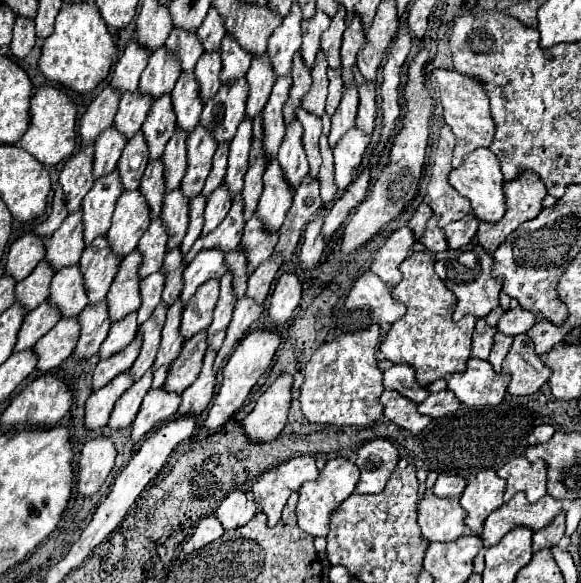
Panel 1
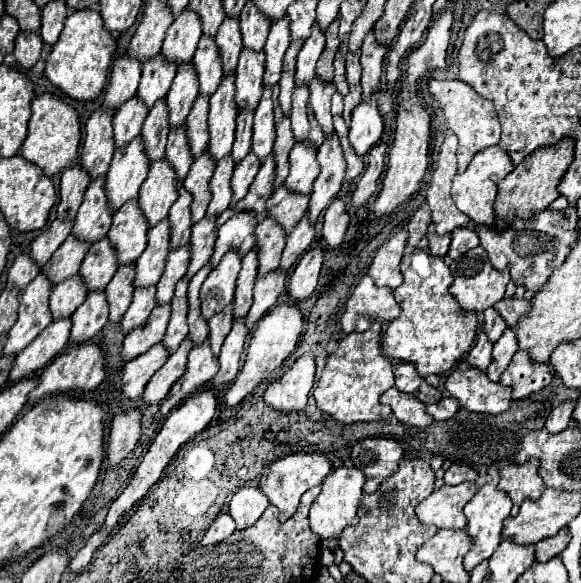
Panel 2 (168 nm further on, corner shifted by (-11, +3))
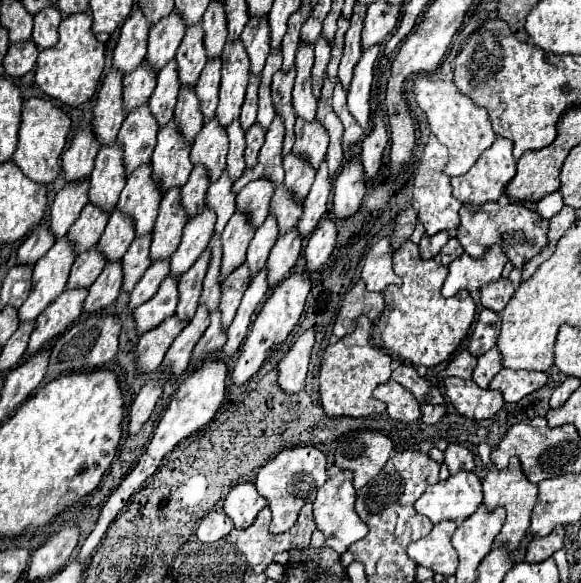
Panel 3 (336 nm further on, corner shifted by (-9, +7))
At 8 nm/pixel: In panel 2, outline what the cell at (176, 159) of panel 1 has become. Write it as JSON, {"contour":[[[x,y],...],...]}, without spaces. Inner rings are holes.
{"contour":[[[198,95],[186,119],[188,141],[194,157],[200,157],[200,153],[204,153],[204,149],[208,147],[208,101],[210,97]]]}

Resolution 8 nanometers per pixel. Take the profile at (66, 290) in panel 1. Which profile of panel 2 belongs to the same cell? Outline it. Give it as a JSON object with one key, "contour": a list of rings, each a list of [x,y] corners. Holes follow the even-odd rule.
{"contour":[[[102,237],[100,241],[96,241],[96,245],[90,247],[80,267],[80,275],[88,291],[96,291],[106,289],[114,273],[116,273],[116,255],[112,253],[112,245],[108,245],[108,237]]]}

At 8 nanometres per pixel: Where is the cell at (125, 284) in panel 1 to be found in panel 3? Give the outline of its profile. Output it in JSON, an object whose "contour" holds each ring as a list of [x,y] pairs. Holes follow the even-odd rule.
{"contour":[[[170,189],[170,193],[162,197],[160,213],[152,229],[152,243],[150,243],[152,261],[172,257],[176,247],[180,245],[184,225],[186,225],[186,213],[182,213],[182,205],[178,205],[178,189]]]}

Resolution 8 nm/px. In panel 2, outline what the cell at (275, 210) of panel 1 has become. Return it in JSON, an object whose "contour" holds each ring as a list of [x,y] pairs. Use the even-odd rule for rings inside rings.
{"contour":[[[298,141],[290,151],[290,175],[286,185],[298,193],[310,193],[318,173],[320,167],[316,161],[316,147],[310,141]]]}

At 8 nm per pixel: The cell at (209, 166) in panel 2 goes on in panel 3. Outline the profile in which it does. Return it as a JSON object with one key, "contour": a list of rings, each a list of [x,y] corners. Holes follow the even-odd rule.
{"contour":[[[216,119],[206,123],[198,137],[194,139],[190,161],[192,165],[202,165],[208,171],[208,181],[214,183],[218,181],[222,169],[226,167],[226,149],[228,149],[226,131],[218,125]]]}

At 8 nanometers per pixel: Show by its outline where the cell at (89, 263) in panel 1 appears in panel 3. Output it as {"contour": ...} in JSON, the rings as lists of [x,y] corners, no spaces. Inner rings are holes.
{"contour":[[[150,165],[136,169],[128,177],[116,209],[132,217],[134,231],[138,237],[142,237],[150,233],[154,225],[154,217],[158,215],[158,205],[160,205],[160,197],[158,197],[158,189],[154,189],[154,181],[150,181]]]}

